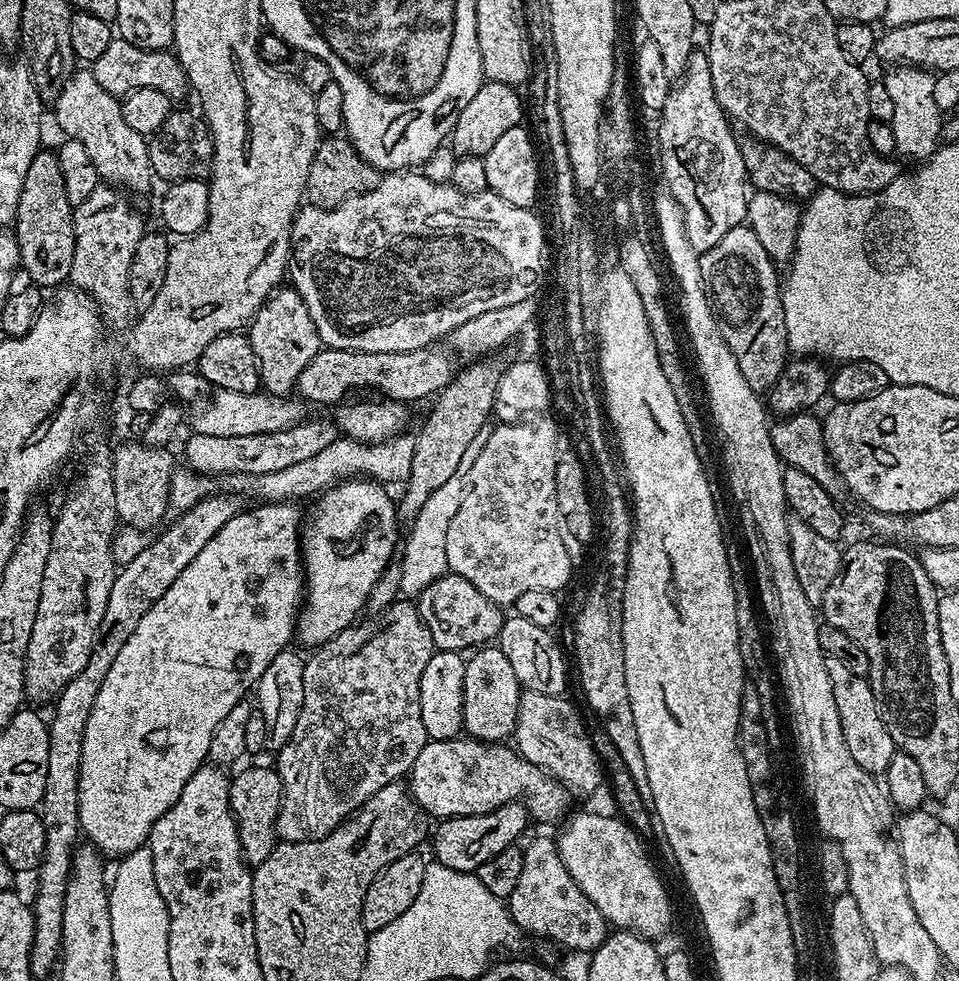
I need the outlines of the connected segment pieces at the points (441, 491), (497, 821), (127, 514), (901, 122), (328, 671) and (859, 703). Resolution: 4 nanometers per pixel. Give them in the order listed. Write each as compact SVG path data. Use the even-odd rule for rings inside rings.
M487 423L482 426L482 430L478 430L478 434L474 434L470 446L466 446L466 454L462 454L462 462L458 462L458 470L446 482L442 482L442 486L438 486L438 490L434 490L434 494L430 494L430 498L426 498L422 510L418 510L418 514L410 522L409 528L412 529L408 532L405 544L404 541L402 544L402 556L404 552L404 558L401 557L399 561L402 570L400 590L405 597L419 597L420 592L426 590L426 586L430 586L430 582L442 578L448 572L446 530L450 530L450 518L454 518L458 506L462 506L466 477L470 466L474 466L474 458L478 458L478 454L482 454L482 446L486 446L486 441L490 439L492 430L493 425Z
M520 802L498 806L486 814L455 816L439 821L430 840L430 845L432 844L433 850L436 851L435 863L450 870L458 870L461 874L475 873L476 868L482 866L482 862L487 862L494 858L494 854L513 847L516 837L529 823L528 810Z
M128 442L111 453L116 515L127 527L149 530L170 508L172 491L172 456L164 446L153 446L147 442Z
M896 66L885 76L882 82L890 99L894 102L894 118L891 128L894 130L894 142L897 153L909 156L915 162L923 162L936 153L942 144L942 113L934 103L934 82L936 76L923 69L911 66Z
M397 598L379 613L373 624L357 623L342 630L315 649L305 659L302 686L304 701L294 734L275 753L274 767L284 786L284 797L276 819L276 835L281 841L306 842L330 834L382 786L407 777L414 758L429 741L422 726L420 687L426 662L438 651L422 622L420 609L411 599Z
M824 657L826 670L830 670L830 682L834 686L834 702L838 702L838 718L842 718L842 734L854 762L864 766L866 771L882 774L890 766L890 758L898 751L895 742L890 738L884 718L880 714L880 705L871 684L865 677L854 674L838 658Z

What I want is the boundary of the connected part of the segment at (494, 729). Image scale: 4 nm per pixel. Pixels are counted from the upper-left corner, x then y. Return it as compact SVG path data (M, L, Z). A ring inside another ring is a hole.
M481 646L465 659L464 727L473 740L504 742L516 731L518 706L522 689L514 674L514 666L498 646Z

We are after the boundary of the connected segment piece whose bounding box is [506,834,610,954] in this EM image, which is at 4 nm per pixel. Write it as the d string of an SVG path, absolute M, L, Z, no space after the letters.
M541 834L538 840L531 843L531 847L524 852L522 874L518 877L518 886L514 886L514 894L510 894L507 898L506 907L521 933L533 932L534 935L540 936L536 938L543 938L561 949L562 947L573 948L576 952L591 954L610 934L608 921L600 913L598 906L594 906L594 902L578 887L560 857L557 841L553 837L551 840L548 834Z

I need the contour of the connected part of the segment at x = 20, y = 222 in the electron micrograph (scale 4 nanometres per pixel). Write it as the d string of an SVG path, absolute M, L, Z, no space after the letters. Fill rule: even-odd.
M42 150L30 162L26 183L22 186L22 198L18 198L18 214L14 221L14 235L20 251L20 268L29 276L33 285L41 289L55 289L68 280L70 266L74 262L74 205L66 198L66 181L62 178L62 166L58 166L56 152Z

